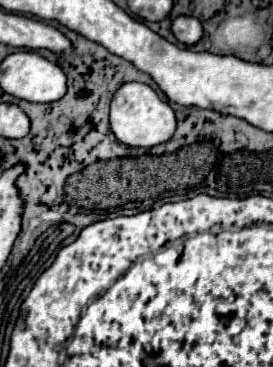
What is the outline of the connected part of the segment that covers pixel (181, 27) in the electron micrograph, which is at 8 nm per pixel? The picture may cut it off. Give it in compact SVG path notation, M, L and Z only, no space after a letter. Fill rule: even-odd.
M176 17L172 21L172 31L176 35L176 39L184 45L194 45L202 39L204 35L204 29L202 29L202 23L196 19L196 17Z

